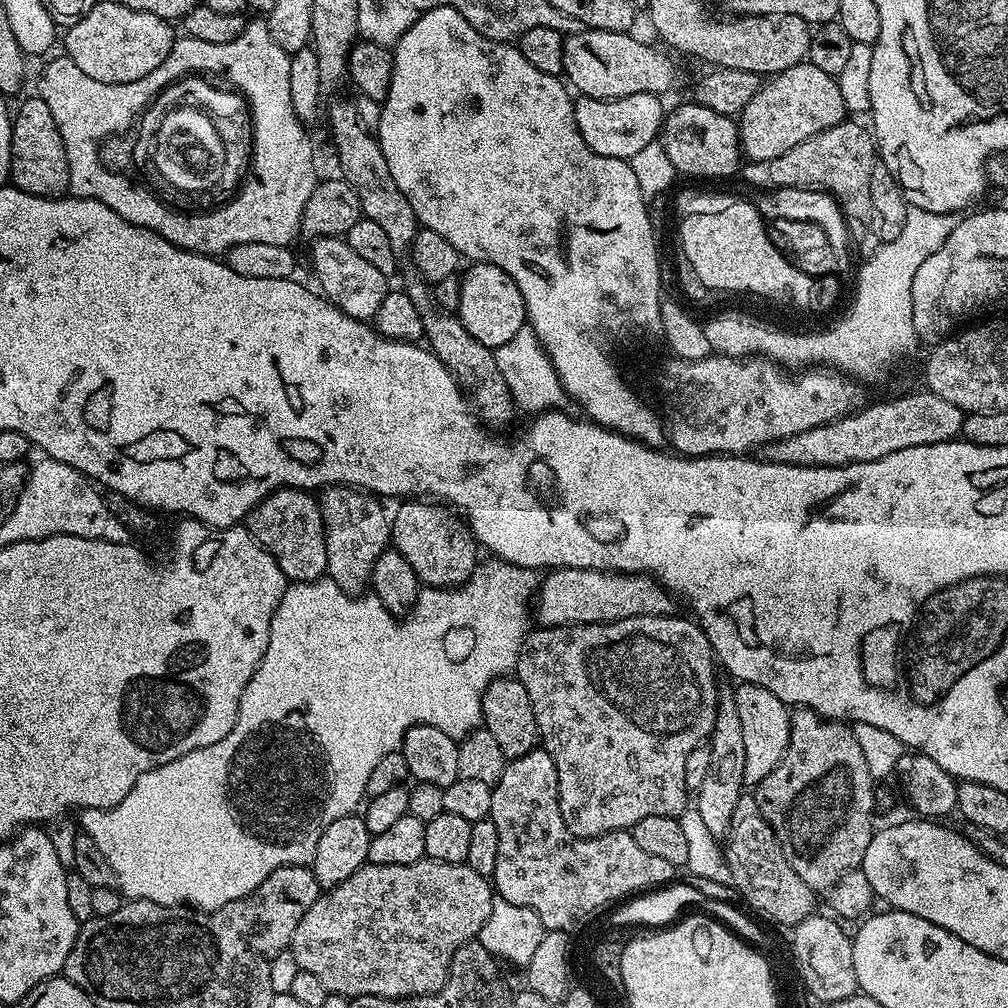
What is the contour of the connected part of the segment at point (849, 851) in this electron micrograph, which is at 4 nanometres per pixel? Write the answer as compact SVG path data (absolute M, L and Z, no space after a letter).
M801 707L791 713L791 718L786 754L778 766L774 766L774 770L770 770L770 774L755 785L754 795L760 816L774 830L782 846L782 854L786 854L786 862L790 862L806 886L820 894L835 886L847 872L857 871L863 865L866 846L870 846L874 835L874 781L866 766L866 757L858 746L858 738L854 738L847 723L829 720L811 708Z

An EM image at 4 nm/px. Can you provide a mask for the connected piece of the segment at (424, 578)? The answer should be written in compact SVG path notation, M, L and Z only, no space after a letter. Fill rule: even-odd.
M410 498L393 513L391 543L406 558L411 569L423 585L436 590L459 588L468 582L470 574L478 567L477 554L480 554L475 537L467 525L458 522L456 515L445 505Z

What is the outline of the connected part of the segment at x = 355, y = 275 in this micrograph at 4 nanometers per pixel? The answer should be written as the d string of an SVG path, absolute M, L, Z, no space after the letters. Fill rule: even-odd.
M322 236L311 241L312 268L316 271L319 291L326 299L340 308L347 316L355 320L371 321L382 306L382 298L390 291L389 277L382 274L375 266L370 266L354 250L350 250L347 239L335 236Z

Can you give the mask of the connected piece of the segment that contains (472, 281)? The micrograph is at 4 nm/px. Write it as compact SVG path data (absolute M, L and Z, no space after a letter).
M479 262L471 265L465 276L459 277L460 282L460 306L458 315L462 326L470 330L470 335L478 338L482 346L495 350L498 346L508 344L518 330L526 327L526 313L524 311L524 299L514 286L514 278L506 274L493 264L482 264Z

